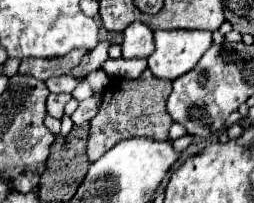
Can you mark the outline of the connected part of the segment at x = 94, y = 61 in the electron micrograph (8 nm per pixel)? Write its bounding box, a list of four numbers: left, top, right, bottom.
[78,43,110,79]

